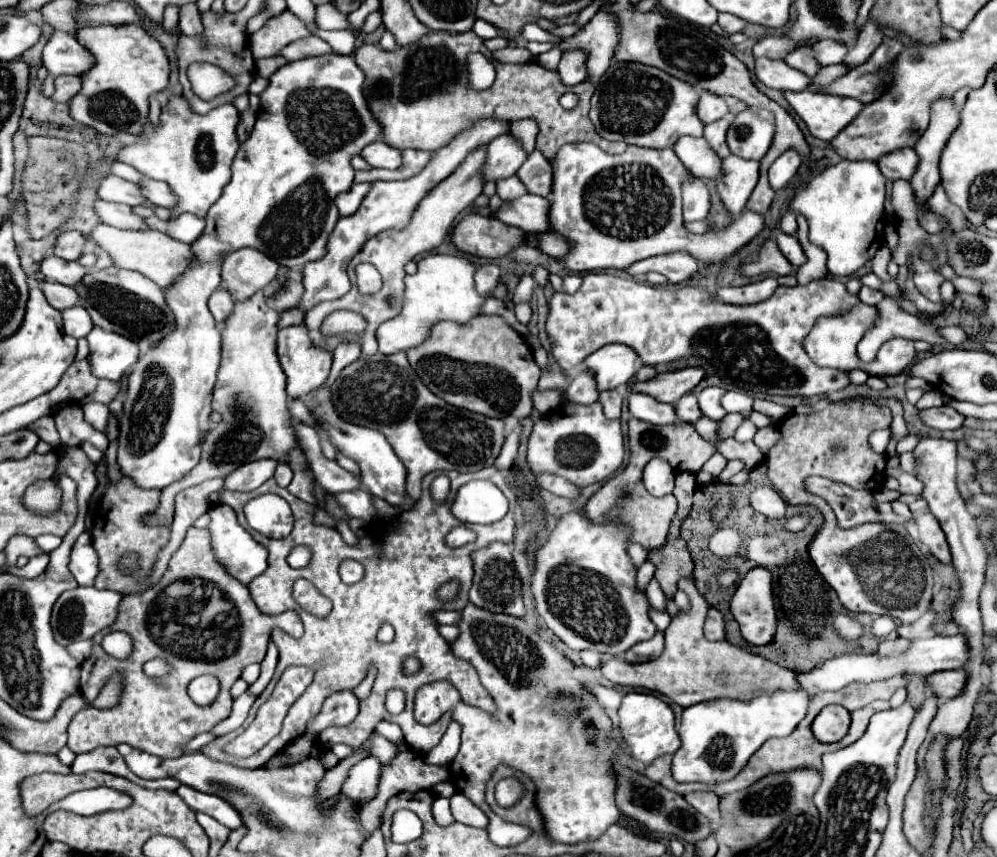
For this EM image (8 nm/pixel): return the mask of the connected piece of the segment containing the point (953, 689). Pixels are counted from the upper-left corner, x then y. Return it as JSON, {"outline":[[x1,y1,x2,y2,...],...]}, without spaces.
{"outline":[[963,669,955,671,939,671,927,677,927,683,933,687,933,693,939,695,939,699,953,699,963,693,967,683,967,673]]}

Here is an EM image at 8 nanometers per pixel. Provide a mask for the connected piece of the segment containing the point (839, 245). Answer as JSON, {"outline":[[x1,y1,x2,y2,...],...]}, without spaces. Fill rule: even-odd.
{"outline":[[847,161,825,167,807,185,797,187,789,207,807,217,809,239,827,251,827,269,833,275,851,275,873,259,875,251,883,245,885,227,885,177,877,163,871,161]]}

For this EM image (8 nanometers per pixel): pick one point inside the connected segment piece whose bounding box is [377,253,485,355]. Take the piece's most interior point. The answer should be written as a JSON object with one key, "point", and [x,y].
{"point":[443,289]}

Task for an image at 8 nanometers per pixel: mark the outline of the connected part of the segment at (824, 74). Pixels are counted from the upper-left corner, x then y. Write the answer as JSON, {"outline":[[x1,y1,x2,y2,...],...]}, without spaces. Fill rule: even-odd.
{"outline":[[829,65,829,67,823,67,817,77,813,79,815,85,829,85,831,81,835,81,837,77,841,77,843,73,847,73,849,69,845,65]]}

